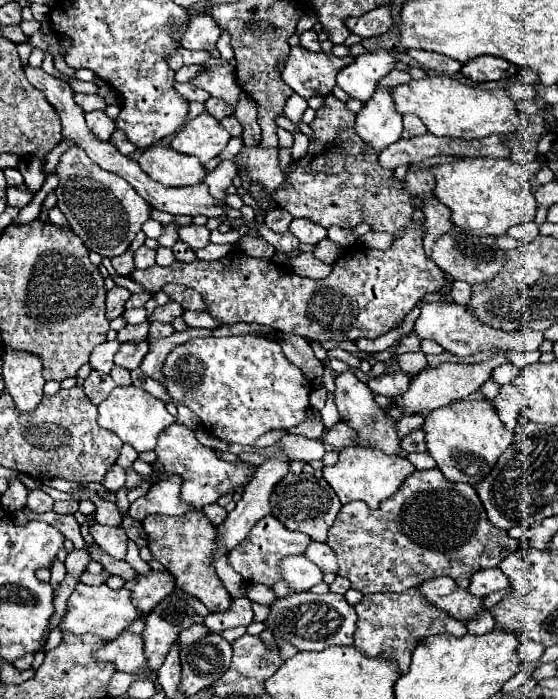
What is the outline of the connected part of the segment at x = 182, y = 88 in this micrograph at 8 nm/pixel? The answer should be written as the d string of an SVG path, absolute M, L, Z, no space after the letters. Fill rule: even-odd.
M176 83L176 91L180 95L184 95L186 101L202 101L204 103L210 99L210 95L206 91L202 91L200 87L196 87L192 83Z

